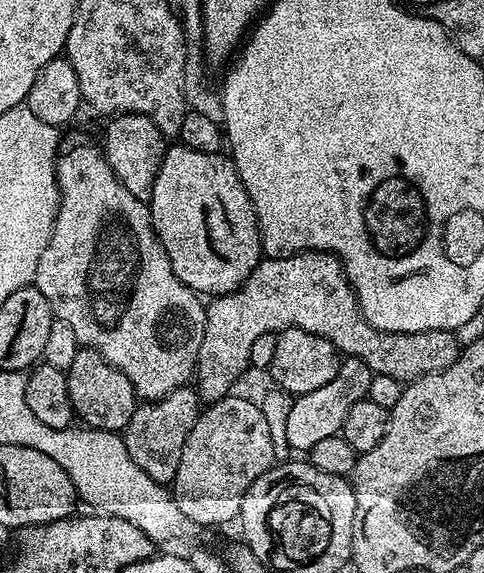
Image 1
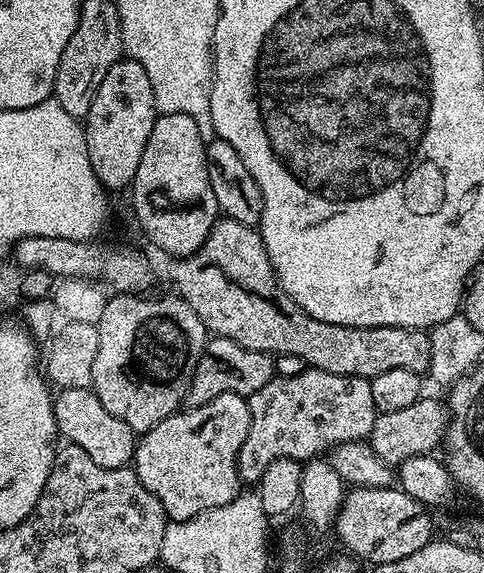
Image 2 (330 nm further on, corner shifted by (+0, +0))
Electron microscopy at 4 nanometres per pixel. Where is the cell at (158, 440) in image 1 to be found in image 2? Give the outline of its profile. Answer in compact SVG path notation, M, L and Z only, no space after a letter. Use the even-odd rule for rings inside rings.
M213 335L204 347L204 355L200 357L194 370L186 401L187 407L197 408L227 392L245 398L250 397L258 390L262 390L262 386L266 386L266 382L270 382L275 375L276 365L269 353L251 352L238 346L238 342L230 338Z

